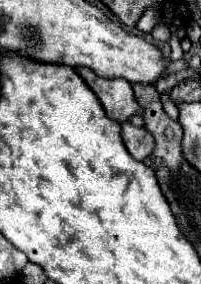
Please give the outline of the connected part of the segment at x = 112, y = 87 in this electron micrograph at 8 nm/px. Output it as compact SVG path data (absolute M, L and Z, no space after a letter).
M76 68L84 82L102 102L106 116L116 122L126 122L132 116L142 116L142 106L134 98L134 90L128 80L122 78L100 78L90 68Z

